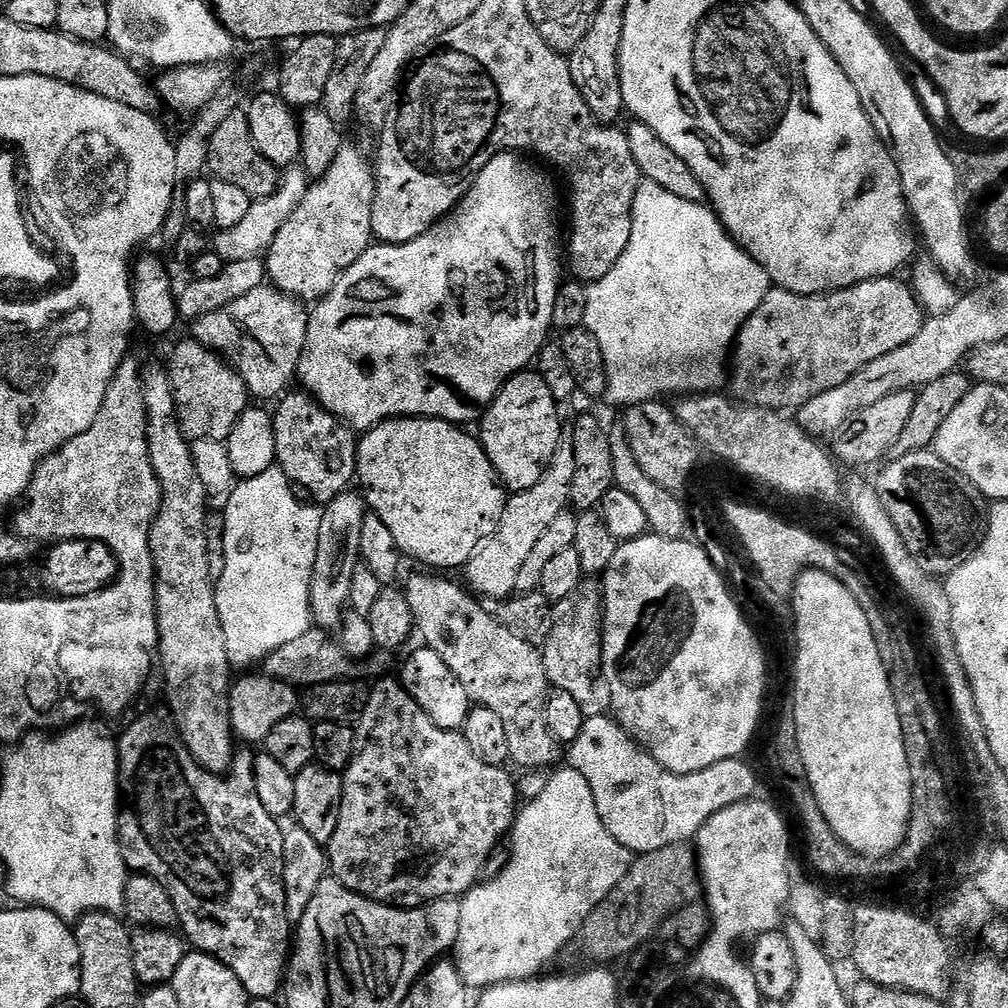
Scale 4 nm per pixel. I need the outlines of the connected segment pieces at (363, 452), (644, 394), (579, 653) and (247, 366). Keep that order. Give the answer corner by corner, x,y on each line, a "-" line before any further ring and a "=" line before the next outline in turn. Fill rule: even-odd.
393,418
385,420
376,425
375,428
369,428
359,437
356,446
356,474
359,483
364,483
362,495
366,501
367,507
382,522
386,522
386,530
394,534
394,542
399,546
401,553
405,557
413,556
416,560
421,560
424,564
429,564
429,569
444,570
440,568
460,568
463,569
468,563
468,559
474,554
474,550
484,539
489,536
496,523
500,520
500,515
504,509
506,499
505,489
502,487
500,477
497,476
494,466
484,453
479,439
475,435
467,436
463,427
457,426
447,420
433,420
431,418
=
644,180
634,198
632,233
622,258
618,258
614,270
610,270
610,274
606,274
606,278
602,278
588,288
584,327
590,334
594,334
594,338
598,338
598,342
602,346
602,358
608,375
606,400
612,404
617,404
617,409
623,410
633,404
645,404
648,400
668,398
664,396
684,398
689,394
708,394
719,389
716,387
719,386
720,379
726,376
726,361
729,359
730,349
736,343
736,336
740,333
740,327
752,317
758,306
762,306
762,300
771,287
771,280
764,267
754,258
750,258
750,254
746,254
746,250
737,246
736,241
724,229
724,225
721,224
716,213
707,203
686,202
686,198
677,198
675,194
662,190
662,186
=
596,582
581,583
554,608
554,623
548,639
543,641
542,655
549,685
565,692
573,705
580,707
581,717
605,715
612,707
610,686
604,677
604,609
602,588
=
261,286
250,290
250,294
242,294
230,306
222,306
222,310
214,310
202,318
198,318
192,325
191,339
198,341
202,346
211,348
227,360
236,373
244,380
249,393
253,397
261,396
268,400
279,397
289,387
291,380
297,375
300,367
300,356
304,352
304,343
308,333
309,313
304,312
305,305
301,301
284,295
275,286

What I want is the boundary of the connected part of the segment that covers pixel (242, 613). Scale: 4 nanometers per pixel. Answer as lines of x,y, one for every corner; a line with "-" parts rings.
273,466
267,468
262,474
241,479
236,487
228,493
226,497
228,505
223,505
226,566
218,574
218,579
214,584
214,591
216,593
216,605
218,606
218,618
222,622
222,630
226,638
228,663
233,669
244,668
240,670
248,670
251,669
248,668
251,664
259,665
274,650
286,646
286,642
294,642
294,638
302,638
302,634
306,634
308,629
313,627
314,621
312,619
312,607
310,606
310,582
312,581
312,571
314,570
314,558
318,554
318,530
322,526
322,512
315,503
307,502
308,504
303,504
296,495
298,495
297,489
292,481
288,479
288,475
281,471
279,467

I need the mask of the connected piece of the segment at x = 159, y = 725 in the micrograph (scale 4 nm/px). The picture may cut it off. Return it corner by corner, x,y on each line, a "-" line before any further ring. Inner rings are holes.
167,715
164,716
140,716
121,734
120,740
118,739
118,751
120,754
120,791
123,799
126,801
126,811
123,813
123,823
120,825
120,846
124,849
124,863
128,865
133,873
153,876
158,882
162,882
162,886
166,886
166,890
170,894
174,906
176,907
179,927
182,929
187,943
191,945
195,951
206,952
209,956
216,956
223,964
227,965
228,968
234,970
234,972
238,974
238,980
242,982
242,986
248,991
249,997
251,997
252,1000
273,999
273,997
277,995
275,992
278,991
279,988
281,991
282,985
285,983
286,969
290,963
290,949
294,944
294,924
293,921
288,918
288,899
286,898
286,890
284,889
284,865
286,863
286,857
284,857
284,836
280,833
281,821
277,819
277,817
271,816
266,810
266,806
262,806
262,802
258,798
258,794
256,793
256,779
252,773
256,765
253,753
250,754
248,752
237,751
232,757
232,766
227,775
207,772
203,766
192,757
190,750
182,742
180,733
176,731
175,723
173,723

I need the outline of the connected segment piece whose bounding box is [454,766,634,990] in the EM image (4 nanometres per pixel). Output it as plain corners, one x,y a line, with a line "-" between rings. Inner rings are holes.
559,768
551,773
553,776
546,780
540,793
531,797
525,808
523,805
519,809
510,833
512,860
510,856
507,867
488,878
492,880
485,879
471,888
460,900
454,963
469,989
493,988
495,984
532,978
543,973
547,969
544,967
571,940
573,943
579,937
580,928
590,918
592,911
632,869
633,853
622,846
622,842
618,842
618,838
614,838
614,834
610,834
602,822
590,782
586,782
577,768

